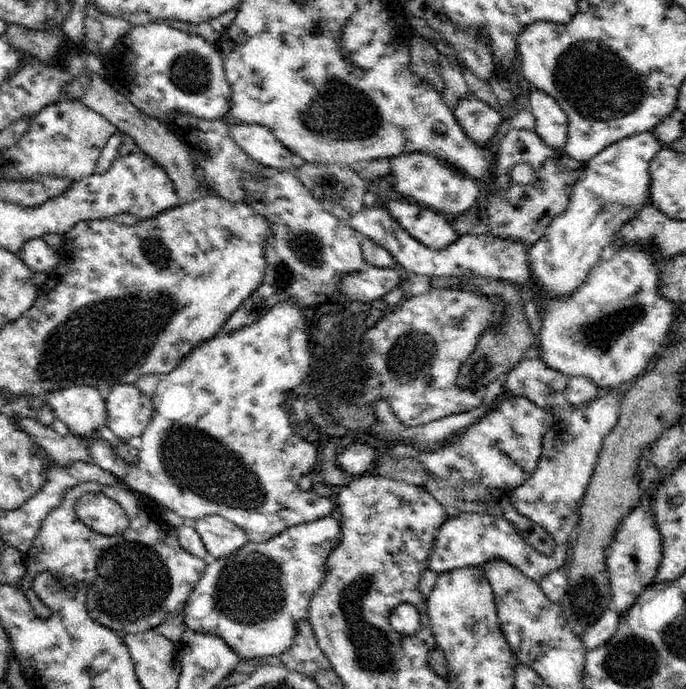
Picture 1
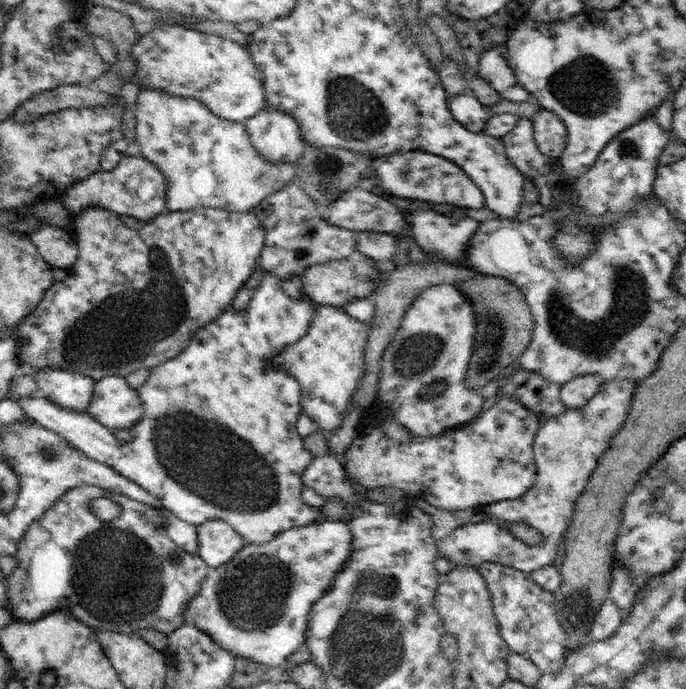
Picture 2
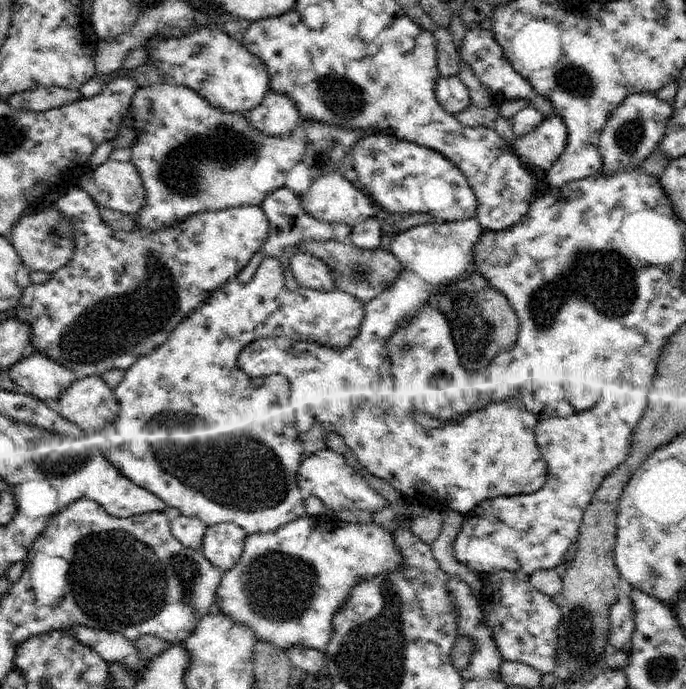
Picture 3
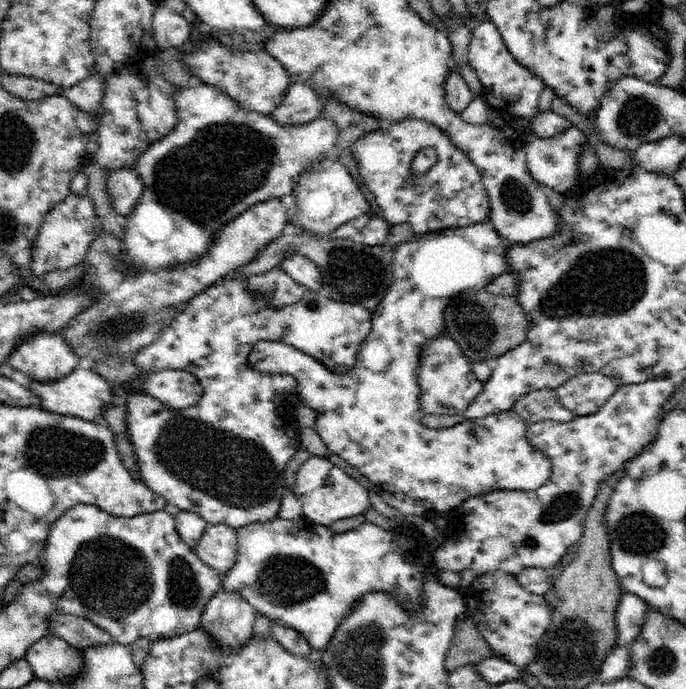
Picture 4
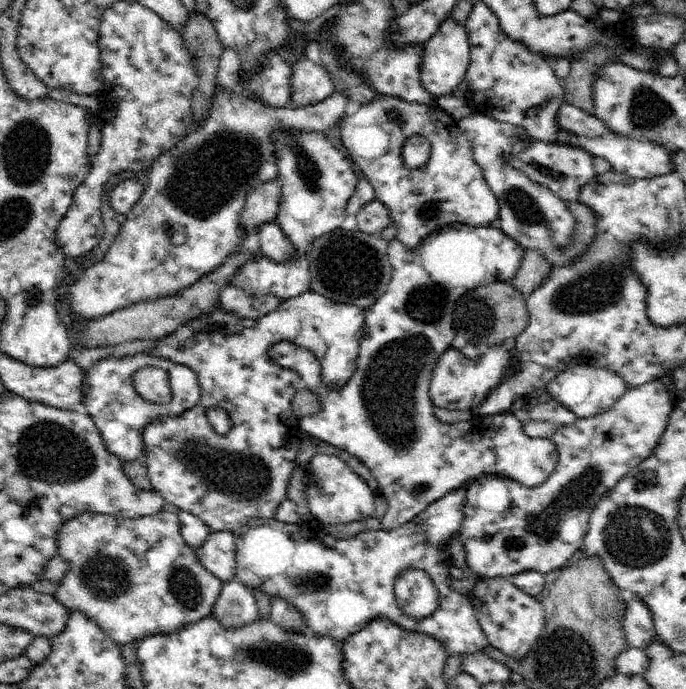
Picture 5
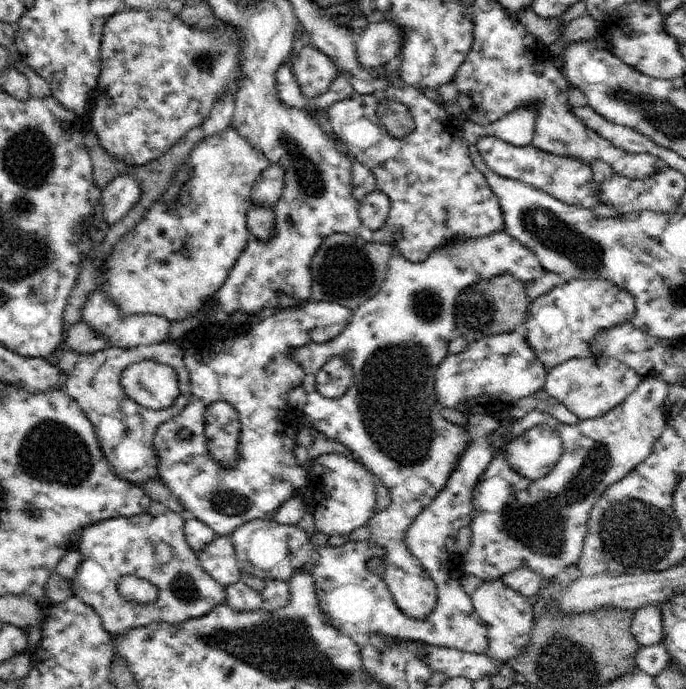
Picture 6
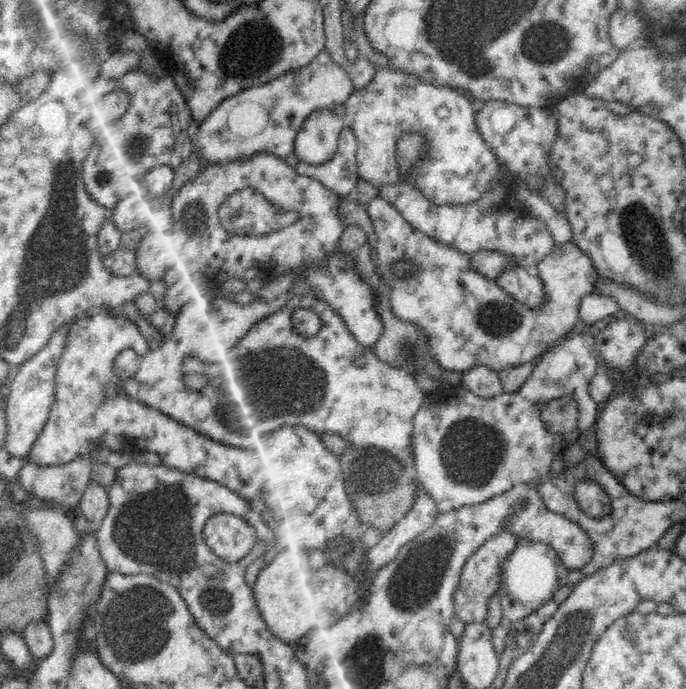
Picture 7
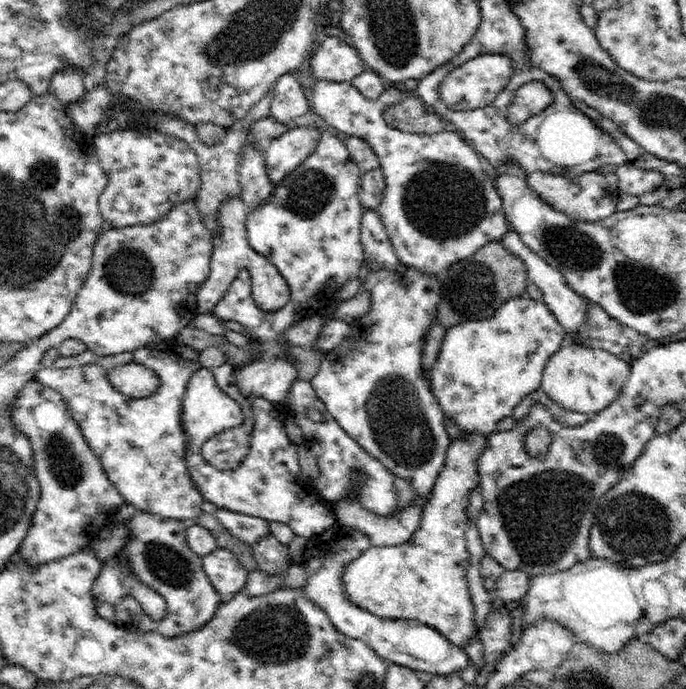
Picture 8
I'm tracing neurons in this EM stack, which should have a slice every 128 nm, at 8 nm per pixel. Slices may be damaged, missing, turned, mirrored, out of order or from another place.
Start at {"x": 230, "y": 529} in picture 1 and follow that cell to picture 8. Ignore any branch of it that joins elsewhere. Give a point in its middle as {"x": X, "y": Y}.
{"x": 227, "y": 576}

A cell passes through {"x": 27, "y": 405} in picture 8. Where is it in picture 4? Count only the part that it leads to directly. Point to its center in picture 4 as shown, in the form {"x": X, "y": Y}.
{"x": 21, "y": 468}

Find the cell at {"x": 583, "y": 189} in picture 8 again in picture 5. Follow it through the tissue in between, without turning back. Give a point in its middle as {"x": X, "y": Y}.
{"x": 564, "y": 169}

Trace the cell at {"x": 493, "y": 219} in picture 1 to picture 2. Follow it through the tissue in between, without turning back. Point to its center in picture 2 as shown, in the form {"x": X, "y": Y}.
{"x": 546, "y": 187}

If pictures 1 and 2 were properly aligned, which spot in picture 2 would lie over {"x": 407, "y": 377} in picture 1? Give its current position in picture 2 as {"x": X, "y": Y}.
{"x": 408, "y": 390}

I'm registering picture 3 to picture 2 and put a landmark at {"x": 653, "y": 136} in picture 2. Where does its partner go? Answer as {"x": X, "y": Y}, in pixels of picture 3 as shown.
{"x": 649, "y": 132}

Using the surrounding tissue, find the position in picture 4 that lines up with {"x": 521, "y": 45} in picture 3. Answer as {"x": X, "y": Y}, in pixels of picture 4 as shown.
{"x": 526, "y": 49}

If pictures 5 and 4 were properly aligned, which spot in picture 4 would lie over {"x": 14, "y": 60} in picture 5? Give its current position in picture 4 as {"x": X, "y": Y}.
{"x": 4, "y": 55}

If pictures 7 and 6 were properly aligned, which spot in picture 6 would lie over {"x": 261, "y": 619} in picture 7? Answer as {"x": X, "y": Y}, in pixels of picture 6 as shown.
{"x": 618, "y": 406}

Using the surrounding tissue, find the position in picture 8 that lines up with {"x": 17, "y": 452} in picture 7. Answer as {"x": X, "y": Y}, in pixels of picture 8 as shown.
{"x": 476, "y": 664}

